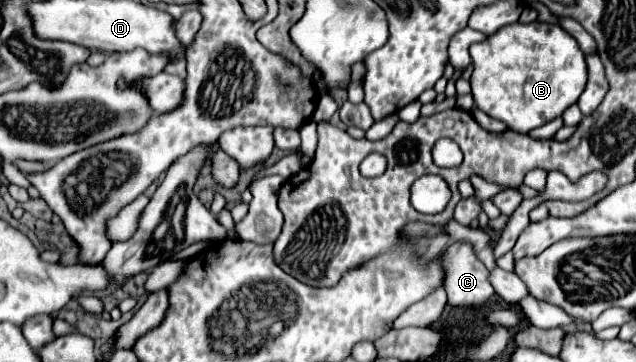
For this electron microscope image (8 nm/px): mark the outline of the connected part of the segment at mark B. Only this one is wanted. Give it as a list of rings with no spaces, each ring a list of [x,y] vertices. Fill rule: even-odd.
[[[512,23],[490,35],[482,43],[474,43],[470,47],[472,55],[472,97],[478,109],[482,109],[486,115],[506,123],[510,131],[516,133],[528,133],[556,117],[562,117],[562,113],[578,101],[586,87],[586,61],[584,53],[578,49],[578,43],[566,33],[560,25],[548,25],[548,23]]]

